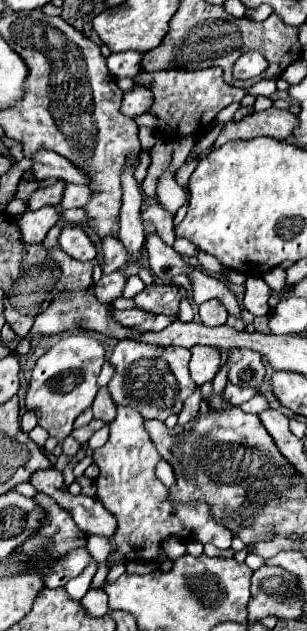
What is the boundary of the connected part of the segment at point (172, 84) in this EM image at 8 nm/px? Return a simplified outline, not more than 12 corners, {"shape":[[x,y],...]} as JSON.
{"shape":[[220,68],[142,72],[166,134],[198,136],[246,94]]}

